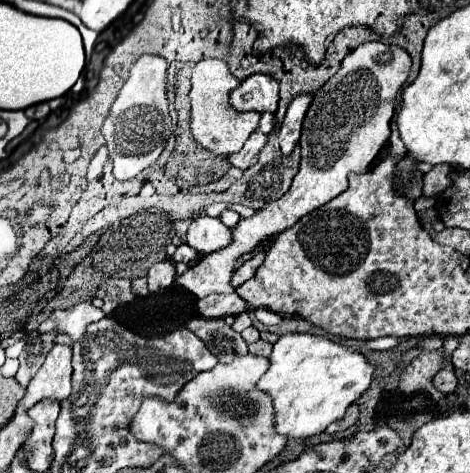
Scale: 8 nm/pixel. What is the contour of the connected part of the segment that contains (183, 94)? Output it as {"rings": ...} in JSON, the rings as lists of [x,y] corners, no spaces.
{"rings":[[[187,63],[177,73],[177,89],[175,89],[175,109],[177,109],[175,137],[177,137],[177,143],[175,143],[175,149],[173,149],[171,157],[165,163],[165,175],[173,183],[177,183],[179,187],[195,187],[195,185],[205,185],[205,183],[217,181],[231,169],[231,163],[227,161],[227,157],[219,157],[219,155],[203,149],[191,137],[191,129],[189,129],[189,111],[191,111],[189,109],[189,89],[191,89],[189,77],[191,77],[191,69],[193,69],[193,63]]]}

